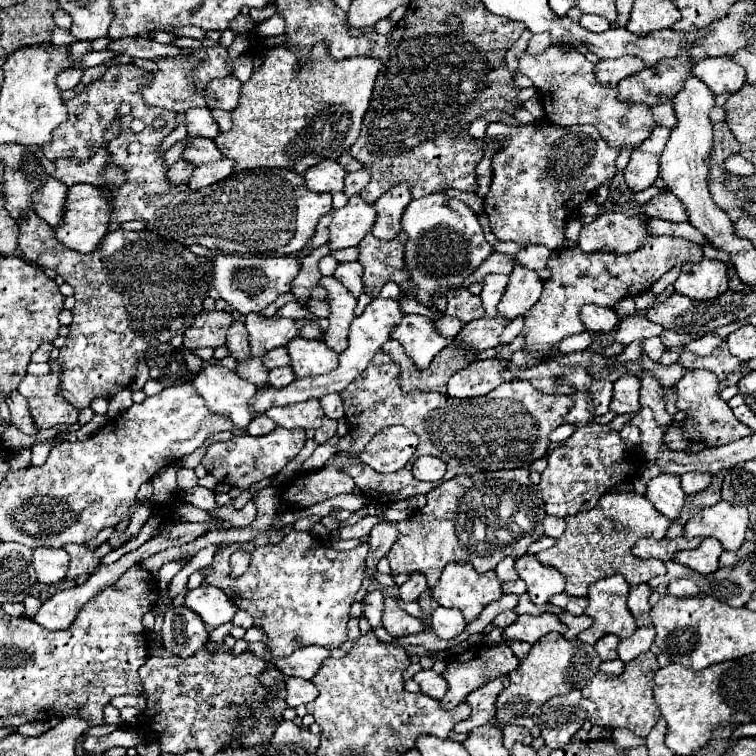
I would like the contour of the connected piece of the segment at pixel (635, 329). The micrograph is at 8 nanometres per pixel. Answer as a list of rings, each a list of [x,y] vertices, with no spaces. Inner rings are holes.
[[[629,316],[625,320],[621,320],[617,332],[615,332],[615,340],[623,346],[627,346],[629,342],[633,340],[645,340],[645,338],[651,338],[660,336],[663,332],[663,327],[653,322],[647,322],[643,316]]]

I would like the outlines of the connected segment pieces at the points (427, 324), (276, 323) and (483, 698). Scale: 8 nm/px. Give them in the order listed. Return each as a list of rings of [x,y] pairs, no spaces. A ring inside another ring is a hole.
[[[405,314],[397,330],[391,332],[391,338],[401,342],[407,356],[419,370],[427,368],[435,354],[447,346],[445,336],[441,336],[441,332],[435,328],[435,322],[419,314]]]
[[[249,314],[245,318],[245,328],[249,332],[251,354],[263,356],[265,352],[285,346],[291,338],[299,336],[301,326],[289,318],[265,318],[261,314]]]
[[[499,676],[495,678],[493,682],[473,690],[469,696],[467,696],[467,704],[473,708],[471,710],[471,716],[463,722],[459,722],[453,730],[455,732],[465,732],[469,734],[473,728],[477,726],[485,726],[489,724],[493,718],[495,718],[495,700],[497,696],[503,692],[503,688],[509,686],[509,678],[507,676]]]

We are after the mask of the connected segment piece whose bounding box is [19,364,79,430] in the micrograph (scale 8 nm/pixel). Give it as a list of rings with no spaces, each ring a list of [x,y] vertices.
[[[53,364],[47,376],[27,374],[19,384],[19,392],[27,398],[31,416],[39,430],[51,428],[55,424],[75,424],[77,422],[77,414],[79,414],[77,408],[59,396],[57,364]]]

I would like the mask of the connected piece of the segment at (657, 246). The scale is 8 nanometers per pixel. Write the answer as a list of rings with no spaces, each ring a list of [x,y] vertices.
[[[649,236],[639,250],[625,256],[615,256],[611,252],[585,254],[581,252],[581,248],[553,250],[553,254],[549,256],[551,278],[543,284],[541,298],[525,316],[525,328],[521,332],[525,336],[525,350],[545,360],[545,352],[549,348],[555,348],[557,342],[561,342],[565,336],[573,336],[585,330],[579,320],[581,306],[615,306],[621,298],[637,296],[649,290],[651,284],[657,282],[665,272],[669,272],[677,262],[699,262],[701,258],[703,252],[697,244],[673,236]]]

